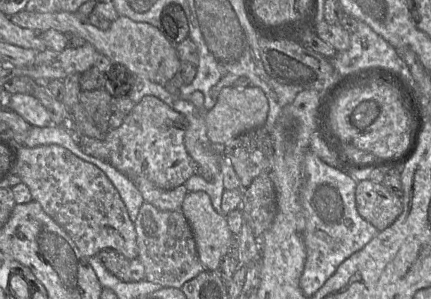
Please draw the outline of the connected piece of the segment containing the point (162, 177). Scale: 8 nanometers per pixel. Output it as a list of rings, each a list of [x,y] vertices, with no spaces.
[[[145,96],[125,117],[123,124],[110,129],[102,140],[73,134],[74,141],[87,155],[108,162],[129,178],[145,177],[156,187],[171,190],[196,174],[197,164],[185,147],[186,118],[154,96]]]

